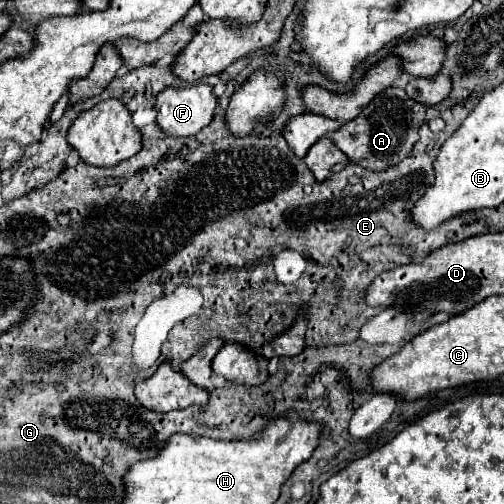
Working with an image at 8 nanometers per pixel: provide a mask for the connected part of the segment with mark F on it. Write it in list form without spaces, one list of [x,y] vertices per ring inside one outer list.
[[[209,84],[189,88],[167,88],[157,96],[157,124],[167,136],[195,136],[215,114],[217,98]]]

